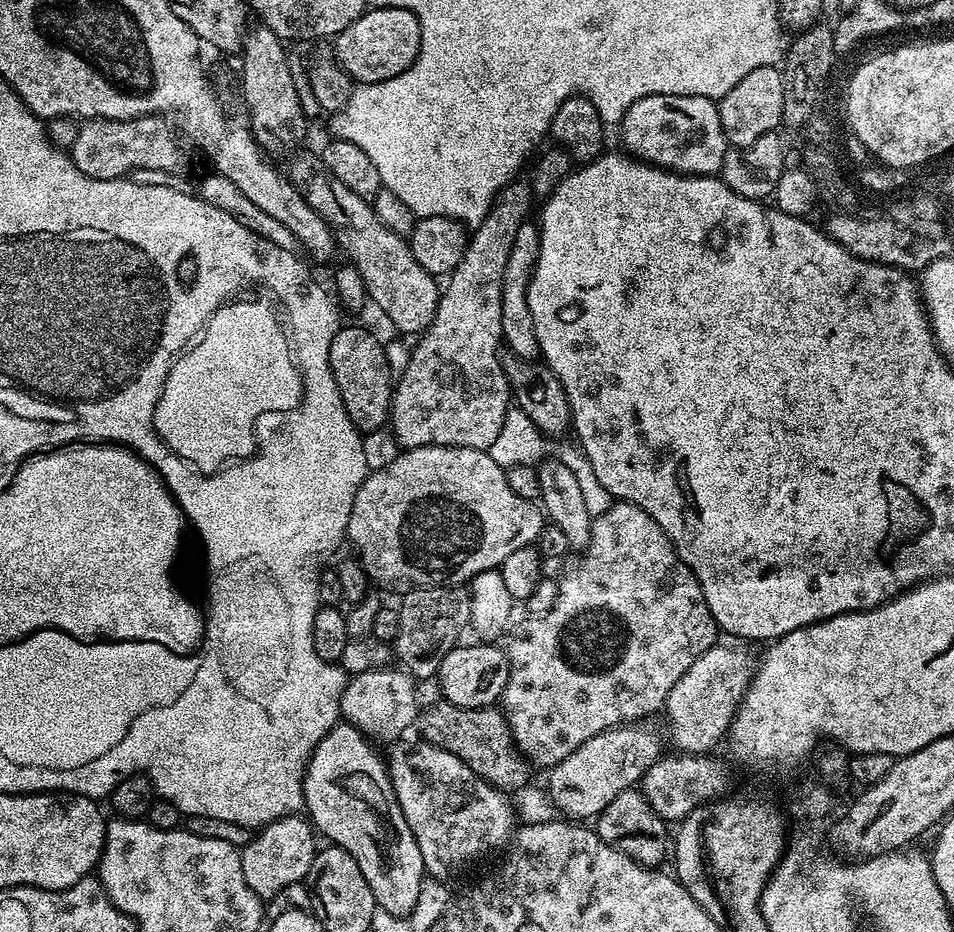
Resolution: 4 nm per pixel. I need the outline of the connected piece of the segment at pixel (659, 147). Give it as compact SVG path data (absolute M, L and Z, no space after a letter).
M654 94L638 98L626 110L618 125L623 151L627 155L667 168L686 176L710 176L719 173L722 158L730 147L720 121L717 101L705 96L664 96Z

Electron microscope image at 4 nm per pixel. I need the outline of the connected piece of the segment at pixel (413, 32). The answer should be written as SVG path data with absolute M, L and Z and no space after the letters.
M369 7L346 30L335 37L334 58L360 84L386 82L402 74L418 58L420 53L420 27L418 18L408 8Z

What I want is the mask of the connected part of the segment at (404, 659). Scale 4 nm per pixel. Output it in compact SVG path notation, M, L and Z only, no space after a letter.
M460 586L414 588L405 591L403 596L404 601L398 604L398 634L390 644L394 660L403 671L417 681L431 681L440 669L442 658L446 658L451 648L457 647L464 627L469 627L472 619L472 602L469 593Z

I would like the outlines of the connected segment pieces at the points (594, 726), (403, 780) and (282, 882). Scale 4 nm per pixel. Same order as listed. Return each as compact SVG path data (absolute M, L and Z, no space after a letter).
M614 502L601 516L595 517L590 540L582 549L581 556L584 557L577 562L576 568L570 569L564 577L559 577L554 606L541 616L528 618L513 634L512 641L506 644L508 681L504 687L502 711L512 731L517 750L537 769L552 769L558 762L562 762L562 758L566 758L566 754L578 750L582 742L594 738L594 734L619 728L621 724L634 724L652 718L655 712L659 713L663 709L670 690L674 690L674 682L678 682L678 678L682 678L682 674L686 674L686 670L690 670L690 666L694 666L694 662L698 662L698 658L706 654L706 650L715 648L718 643L716 620L710 614L710 606L706 606L706 598L702 594L698 578L691 568L685 566L667 534L658 526L658 522L654 522L654 518L650 518L650 514L643 512L637 504Z
M396 748L387 753L386 763L406 826L410 826L414 842L418 842L424 871L444 882L471 860L486 855L491 848L503 849L509 843L514 832L514 809L505 793L478 778L454 754L439 750L431 754L432 761L428 761L412 748Z
M300 814L283 816L281 820L265 824L240 852L246 886L250 886L250 890L254 890L261 901L267 902L289 884L303 881L312 871L312 863L318 851L316 840L318 836L311 823Z

